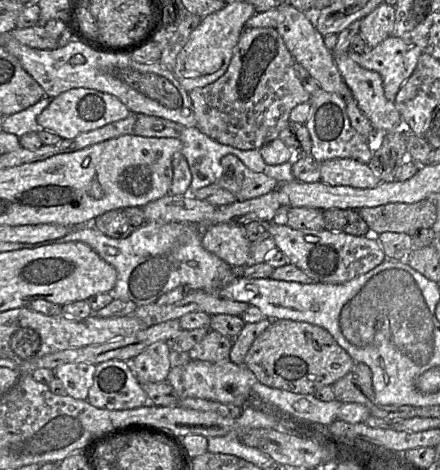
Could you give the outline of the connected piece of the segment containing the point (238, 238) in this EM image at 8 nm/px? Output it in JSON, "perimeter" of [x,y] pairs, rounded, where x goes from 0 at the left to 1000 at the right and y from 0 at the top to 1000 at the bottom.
{"perimeter":[[[495,474],[459,489],[461,526],[530,570],[552,570],[570,557],[570,515],[550,477]]]}

